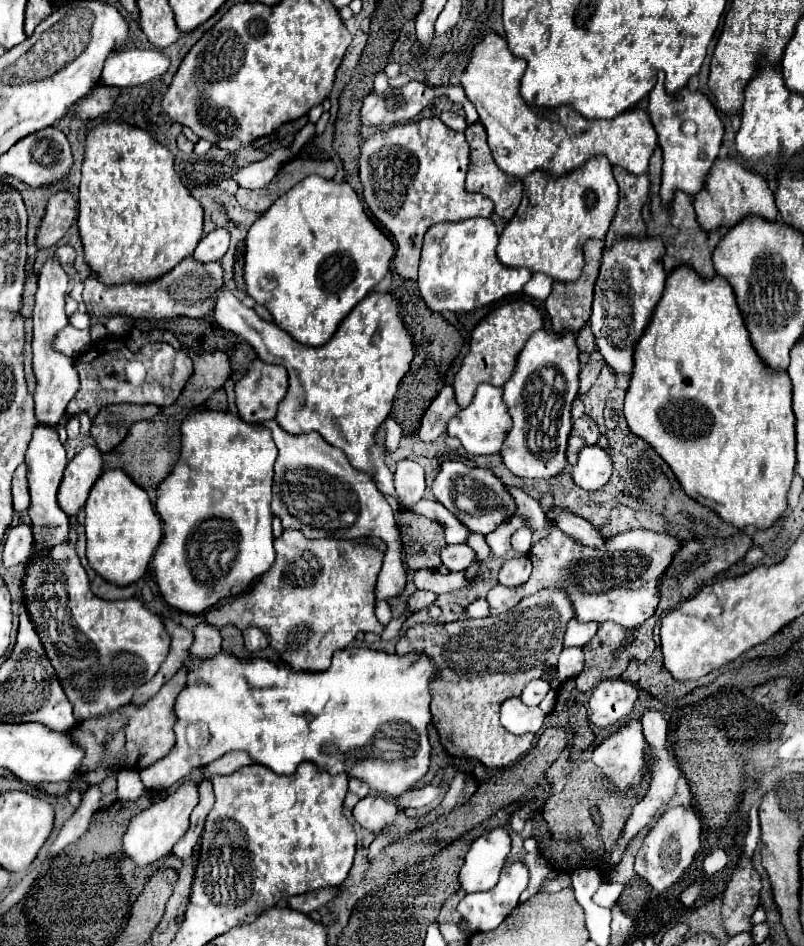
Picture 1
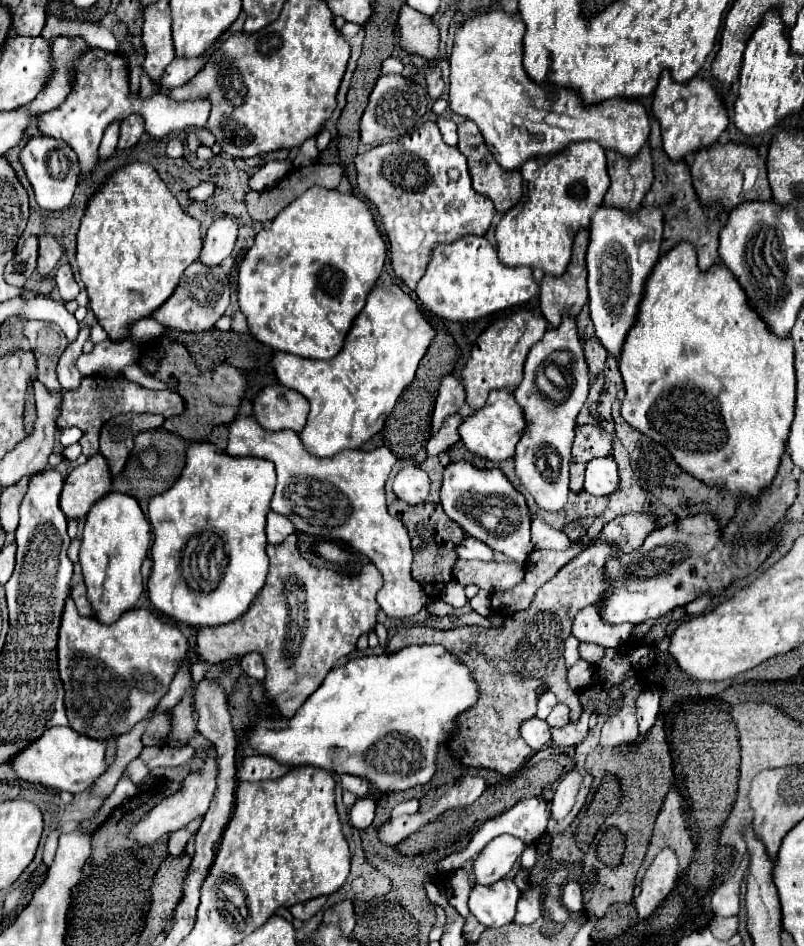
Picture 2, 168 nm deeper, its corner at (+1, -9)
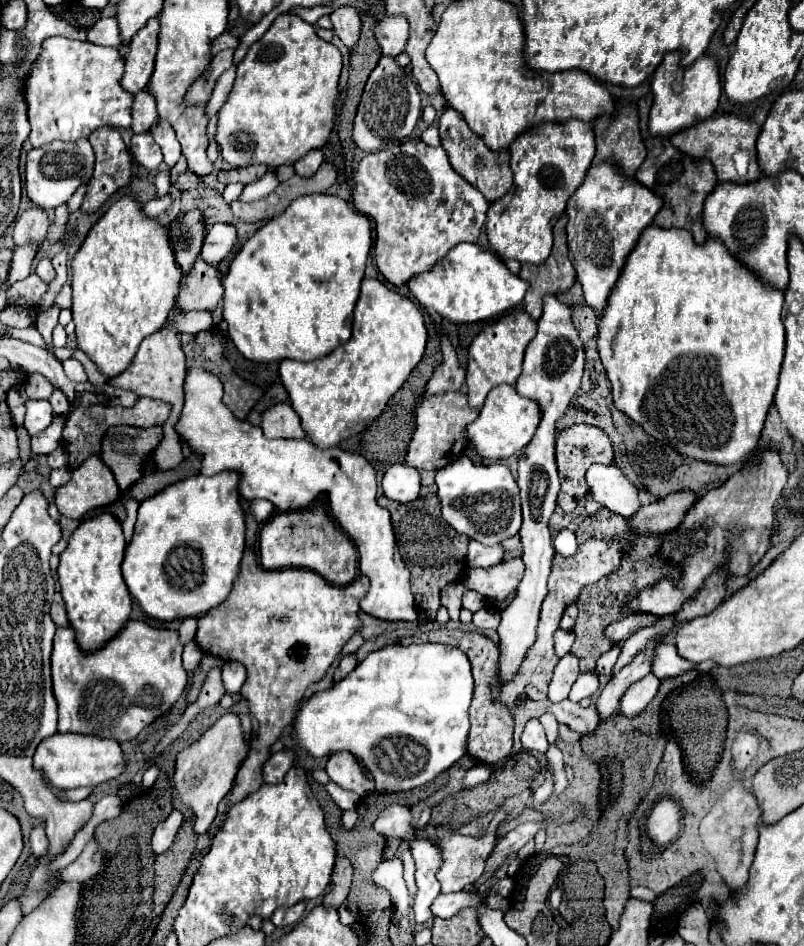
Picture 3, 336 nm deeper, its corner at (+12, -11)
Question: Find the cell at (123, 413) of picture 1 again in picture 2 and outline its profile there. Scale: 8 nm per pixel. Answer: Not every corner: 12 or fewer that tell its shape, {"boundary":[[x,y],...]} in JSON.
{"boundary":[[119,414],[103,424],[99,452],[123,470],[133,438],[159,428],[157,414]]}

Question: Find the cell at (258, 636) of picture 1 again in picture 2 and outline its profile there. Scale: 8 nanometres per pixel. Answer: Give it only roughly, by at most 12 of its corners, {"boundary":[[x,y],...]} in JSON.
{"boundary":[[261,654],[243,656],[243,672],[249,678],[265,678],[265,662]]}

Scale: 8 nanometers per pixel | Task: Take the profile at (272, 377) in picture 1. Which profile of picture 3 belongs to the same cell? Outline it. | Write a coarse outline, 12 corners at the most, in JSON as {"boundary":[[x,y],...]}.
{"boundary":[[290,404],[262,414],[266,438],[304,438],[300,416]]}

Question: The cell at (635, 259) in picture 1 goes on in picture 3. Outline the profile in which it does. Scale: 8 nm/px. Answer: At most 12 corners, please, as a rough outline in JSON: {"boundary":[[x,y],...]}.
{"boundary":[[592,164],[566,234],[598,314],[664,200]]}

